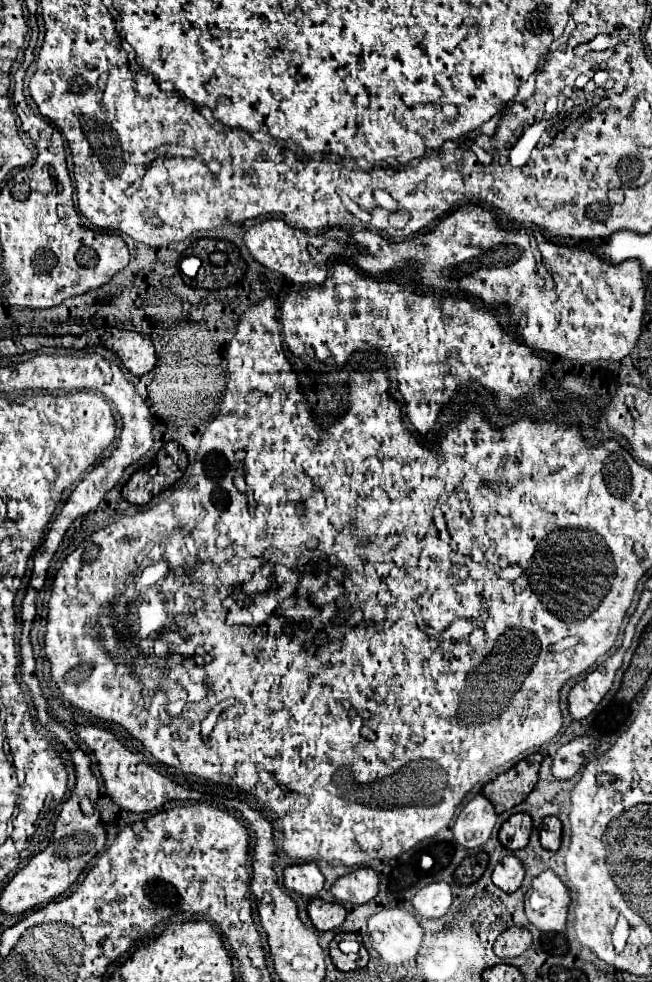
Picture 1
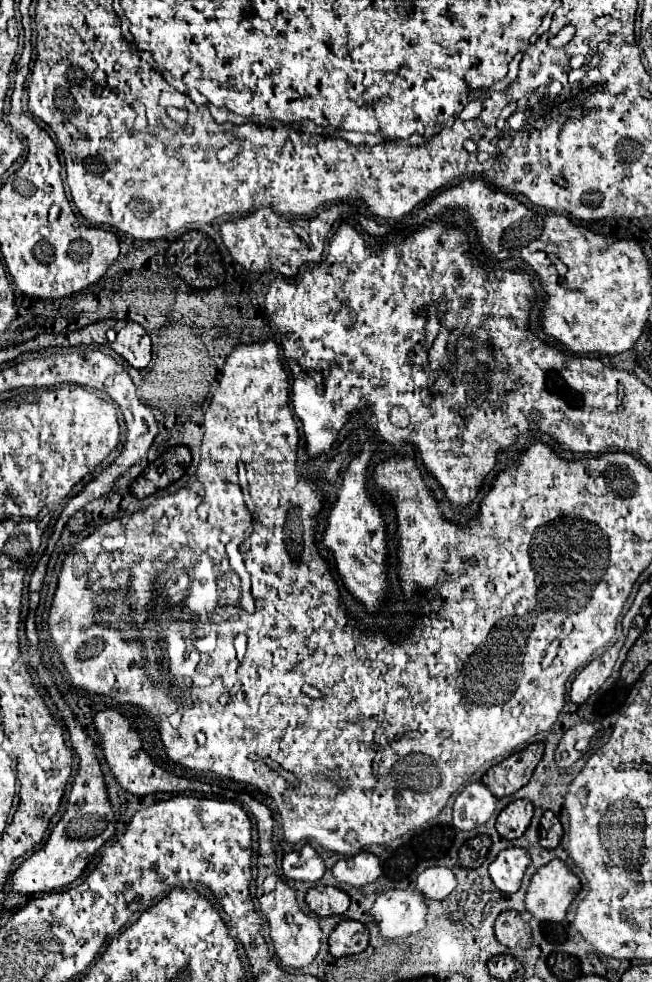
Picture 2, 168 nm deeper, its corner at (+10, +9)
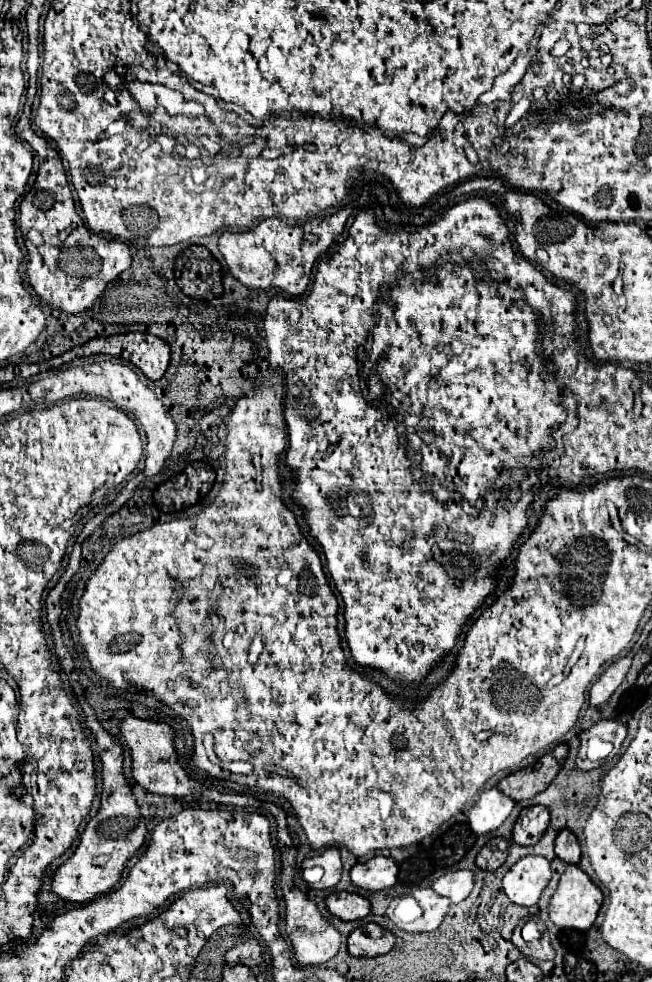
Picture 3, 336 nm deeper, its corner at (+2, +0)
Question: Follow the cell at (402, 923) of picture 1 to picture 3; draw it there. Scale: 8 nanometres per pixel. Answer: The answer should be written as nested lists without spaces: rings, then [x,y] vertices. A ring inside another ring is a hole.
[[[420,888],[412,894],[396,896],[386,914],[390,922],[404,932],[432,932],[442,924],[450,906],[448,898],[434,894],[430,888]]]

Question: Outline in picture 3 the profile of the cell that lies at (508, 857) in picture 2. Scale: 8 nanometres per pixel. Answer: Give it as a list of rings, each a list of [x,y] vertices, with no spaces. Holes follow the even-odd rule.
[[[542,856],[520,858],[504,876],[502,888],[518,906],[534,906],[550,880],[550,862]]]

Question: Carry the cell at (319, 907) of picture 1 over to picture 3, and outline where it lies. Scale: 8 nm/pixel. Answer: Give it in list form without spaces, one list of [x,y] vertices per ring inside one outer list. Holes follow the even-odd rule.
[[[332,892],[326,896],[326,908],[332,916],[350,922],[364,918],[370,912],[370,902],[360,896],[360,894],[350,894],[350,892]]]

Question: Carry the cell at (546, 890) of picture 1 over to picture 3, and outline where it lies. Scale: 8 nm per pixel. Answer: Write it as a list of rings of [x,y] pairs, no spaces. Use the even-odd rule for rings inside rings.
[[[570,864],[550,898],[548,914],[558,928],[588,930],[596,920],[602,900],[602,890],[578,866]]]

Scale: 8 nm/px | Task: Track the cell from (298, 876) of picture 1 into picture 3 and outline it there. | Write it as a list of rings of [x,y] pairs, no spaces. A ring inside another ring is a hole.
[[[328,848],[324,850],[322,854],[318,856],[312,856],[312,858],[306,858],[304,868],[310,868],[310,866],[322,866],[324,868],[324,876],[320,880],[320,888],[334,888],[340,880],[340,872],[342,872],[342,862],[340,862],[340,854],[336,848]]]

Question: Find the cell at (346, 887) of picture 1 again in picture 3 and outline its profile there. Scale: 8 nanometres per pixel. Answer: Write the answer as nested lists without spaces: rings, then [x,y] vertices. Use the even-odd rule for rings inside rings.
[[[376,856],[370,858],[368,862],[356,864],[350,870],[350,880],[354,886],[364,888],[368,892],[380,892],[396,884],[396,874],[398,874],[398,866],[392,858]]]

